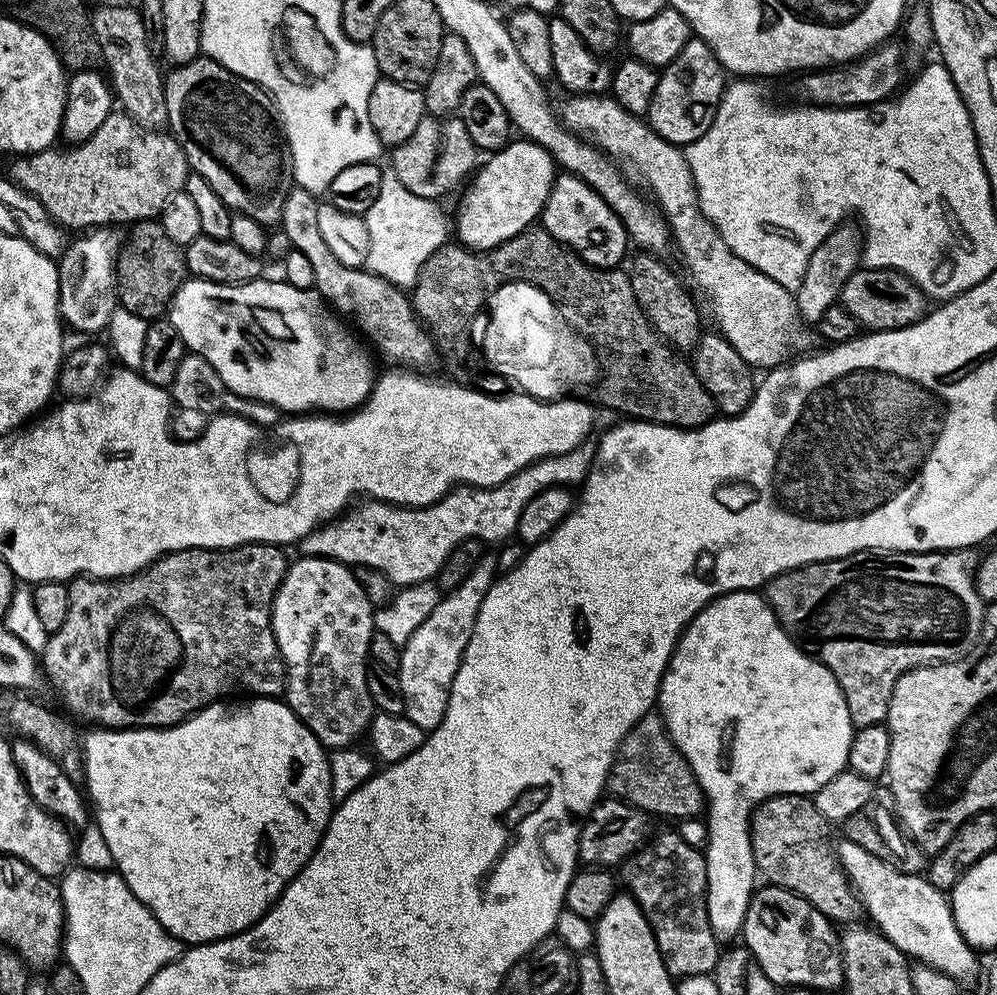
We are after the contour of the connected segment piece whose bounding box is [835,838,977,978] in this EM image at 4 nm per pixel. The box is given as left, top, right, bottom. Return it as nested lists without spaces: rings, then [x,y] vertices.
[[[844,838],[840,844],[835,845],[836,855],[840,858],[840,865],[848,876],[857,896],[862,901],[863,911],[869,916],[871,923],[878,931],[888,939],[898,950],[902,950],[905,956],[921,965],[937,968],[948,976],[963,978],[972,976],[976,972],[976,956],[972,945],[967,944],[958,930],[958,926],[952,917],[952,906],[949,897],[938,891],[923,875],[903,872],[895,863],[886,861],[880,854],[863,848],[854,841]]]

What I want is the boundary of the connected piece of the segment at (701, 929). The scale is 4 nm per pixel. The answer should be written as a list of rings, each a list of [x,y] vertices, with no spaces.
[[[679,831],[655,833],[647,847],[624,861],[618,876],[623,887],[628,887],[627,895],[638,902],[668,973],[674,978],[715,973],[722,948],[710,930],[706,910],[708,887],[703,851],[682,842]]]

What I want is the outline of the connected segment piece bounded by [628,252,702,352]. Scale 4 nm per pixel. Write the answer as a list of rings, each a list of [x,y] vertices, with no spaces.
[[[645,252],[636,255],[628,267],[628,275],[634,294],[653,329],[677,351],[693,351],[702,335],[700,316],[693,300],[675,274],[661,261],[661,257]]]

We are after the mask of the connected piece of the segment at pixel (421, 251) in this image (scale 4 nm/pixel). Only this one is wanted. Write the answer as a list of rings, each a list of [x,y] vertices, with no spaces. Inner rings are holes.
[[[391,166],[385,167],[380,176],[382,185],[379,187],[378,198],[364,214],[370,235],[365,269],[389,281],[393,287],[406,290],[414,286],[429,254],[447,243],[446,220],[439,203],[420,198],[407,190]]]

